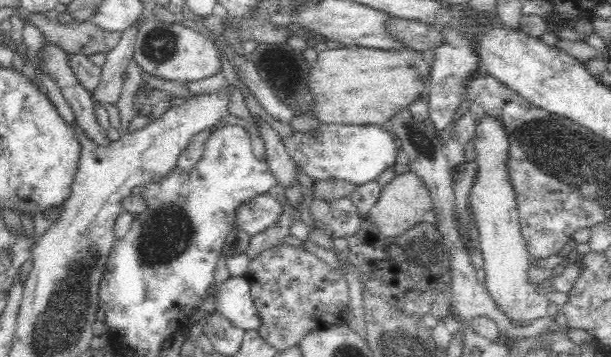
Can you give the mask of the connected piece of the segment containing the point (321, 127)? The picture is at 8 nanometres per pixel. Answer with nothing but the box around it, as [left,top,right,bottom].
[279,122,399,185]

